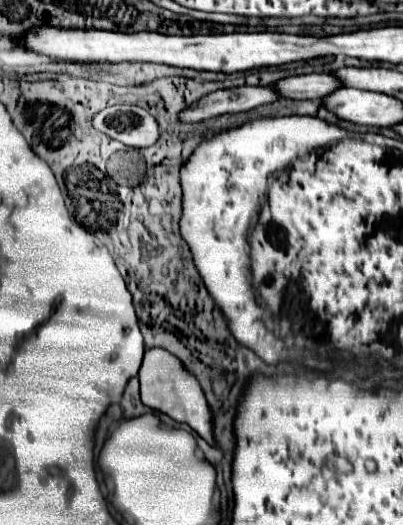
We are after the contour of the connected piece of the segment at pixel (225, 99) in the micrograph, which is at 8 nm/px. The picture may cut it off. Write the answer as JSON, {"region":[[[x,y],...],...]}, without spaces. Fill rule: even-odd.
{"region":[[[273,84],[217,90],[217,92],[211,92],[207,96],[203,96],[191,108],[185,108],[179,114],[179,118],[183,122],[199,122],[199,120],[221,116],[221,114],[247,112],[247,110],[253,110],[255,106],[269,104],[269,102],[275,102],[275,100],[281,100],[281,96],[279,96],[279,92]]]}

